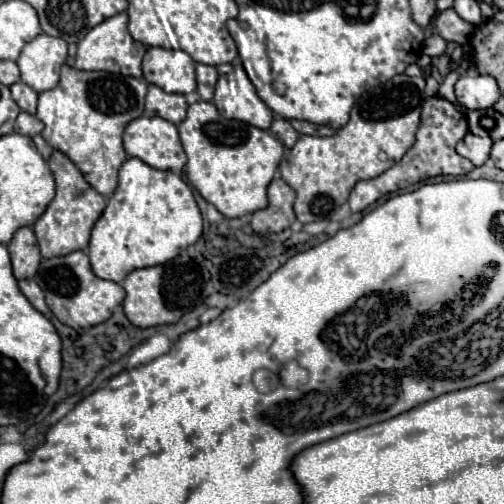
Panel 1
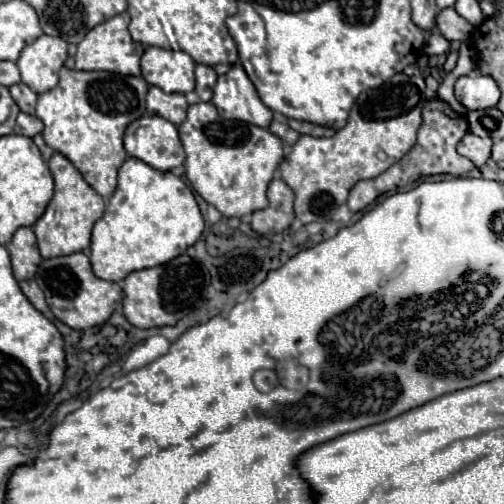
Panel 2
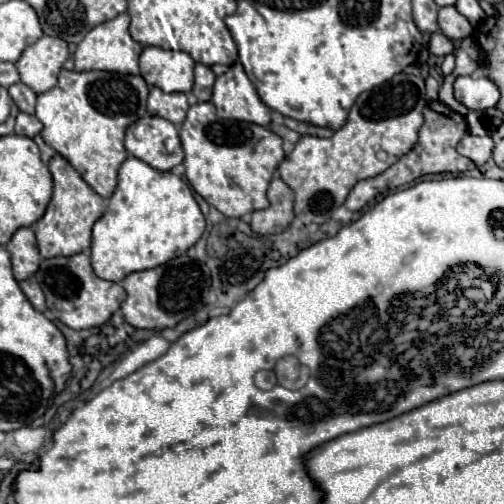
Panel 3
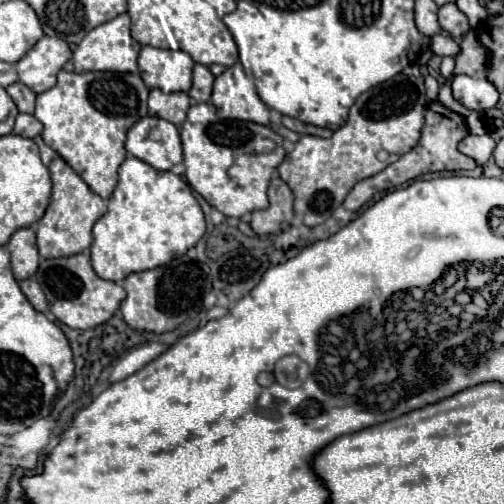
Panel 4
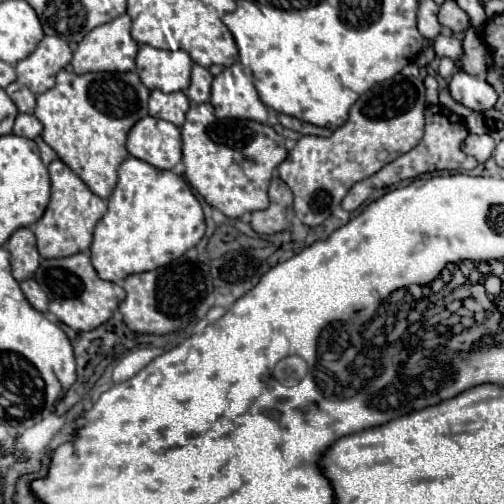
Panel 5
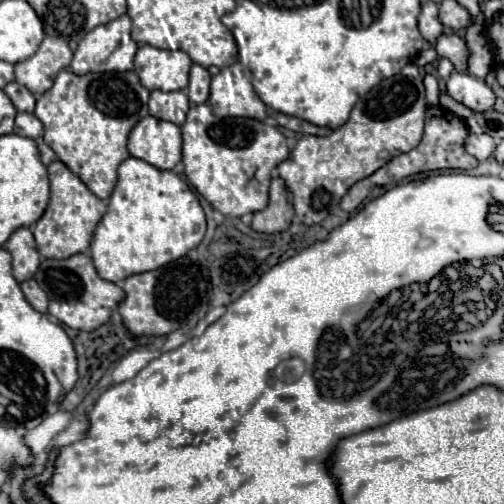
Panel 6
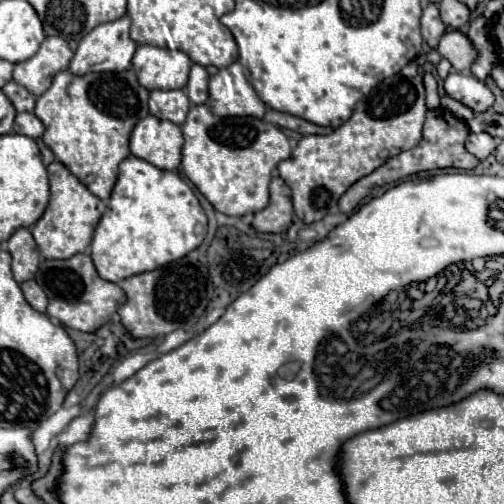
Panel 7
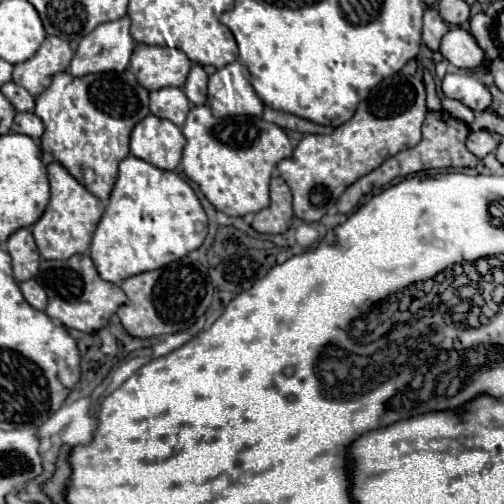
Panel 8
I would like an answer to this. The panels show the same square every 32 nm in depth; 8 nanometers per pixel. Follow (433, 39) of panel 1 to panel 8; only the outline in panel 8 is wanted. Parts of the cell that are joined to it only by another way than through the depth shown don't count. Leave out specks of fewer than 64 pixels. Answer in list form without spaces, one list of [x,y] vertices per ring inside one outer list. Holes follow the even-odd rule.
[[[462,26],[452,28],[444,36],[440,52],[454,68],[478,70],[478,68],[486,66],[486,70],[490,70],[490,60],[486,58],[486,52],[478,46],[472,32]]]

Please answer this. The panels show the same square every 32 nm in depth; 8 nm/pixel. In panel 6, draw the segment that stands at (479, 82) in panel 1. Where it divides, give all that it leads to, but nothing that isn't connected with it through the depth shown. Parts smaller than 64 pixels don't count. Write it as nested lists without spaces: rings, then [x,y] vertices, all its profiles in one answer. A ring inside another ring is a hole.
[[[452,72],[446,80],[446,92],[474,112],[490,110],[496,100],[494,92],[488,88],[484,80],[470,76],[466,72]]]

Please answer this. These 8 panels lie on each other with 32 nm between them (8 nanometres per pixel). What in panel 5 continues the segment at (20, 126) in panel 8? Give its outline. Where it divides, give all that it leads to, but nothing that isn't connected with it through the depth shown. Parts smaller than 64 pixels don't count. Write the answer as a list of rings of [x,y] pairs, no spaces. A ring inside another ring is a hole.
[[[18,114],[14,122],[14,134],[24,138],[36,138],[42,134],[42,124],[34,114]]]

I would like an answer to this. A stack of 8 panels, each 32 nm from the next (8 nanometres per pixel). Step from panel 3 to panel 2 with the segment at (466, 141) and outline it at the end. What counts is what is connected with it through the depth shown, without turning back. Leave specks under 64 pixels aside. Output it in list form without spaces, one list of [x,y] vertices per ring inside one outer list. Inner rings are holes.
[[[466,134],[460,144],[458,144],[458,152],[466,158],[470,158],[476,166],[484,166],[486,160],[490,158],[490,150],[492,150],[492,140],[490,138],[480,138],[474,134]]]

